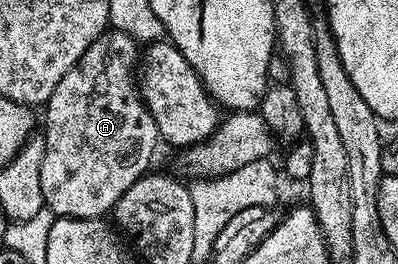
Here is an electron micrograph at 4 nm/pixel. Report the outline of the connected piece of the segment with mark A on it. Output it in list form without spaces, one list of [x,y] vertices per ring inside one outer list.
[[[106,30],[103,32],[93,44],[88,47],[82,54],[82,58],[76,65],[66,74],[62,74],[62,82],[58,82],[58,86],[54,86],[54,94],[50,94],[48,103],[43,109],[45,120],[42,135],[44,137],[44,153],[42,154],[42,198],[44,199],[45,209],[56,218],[67,218],[70,220],[95,220],[104,218],[115,209],[116,203],[122,198],[122,194],[126,194],[126,190],[130,190],[130,186],[134,186],[134,182],[140,179],[149,171],[148,168],[152,164],[152,155],[156,152],[156,144],[161,143],[160,131],[154,122],[154,118],[150,114],[150,110],[144,105],[144,98],[140,94],[137,77],[132,77],[132,67],[141,59],[142,52],[138,49],[138,41],[128,32]]]

